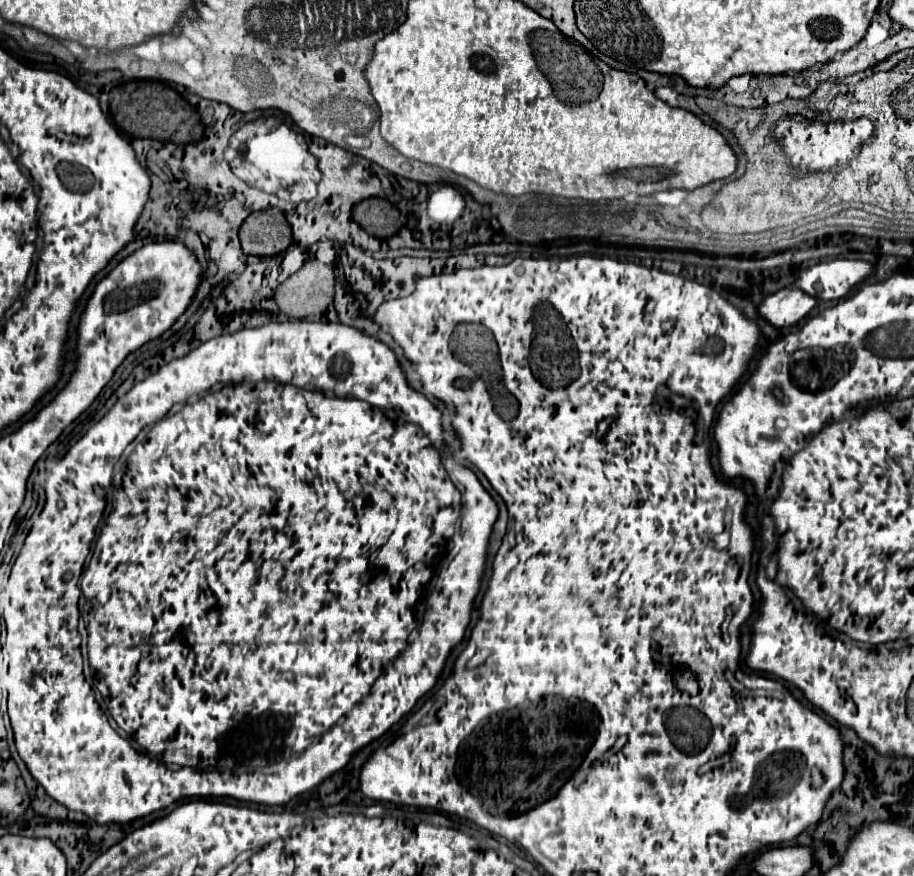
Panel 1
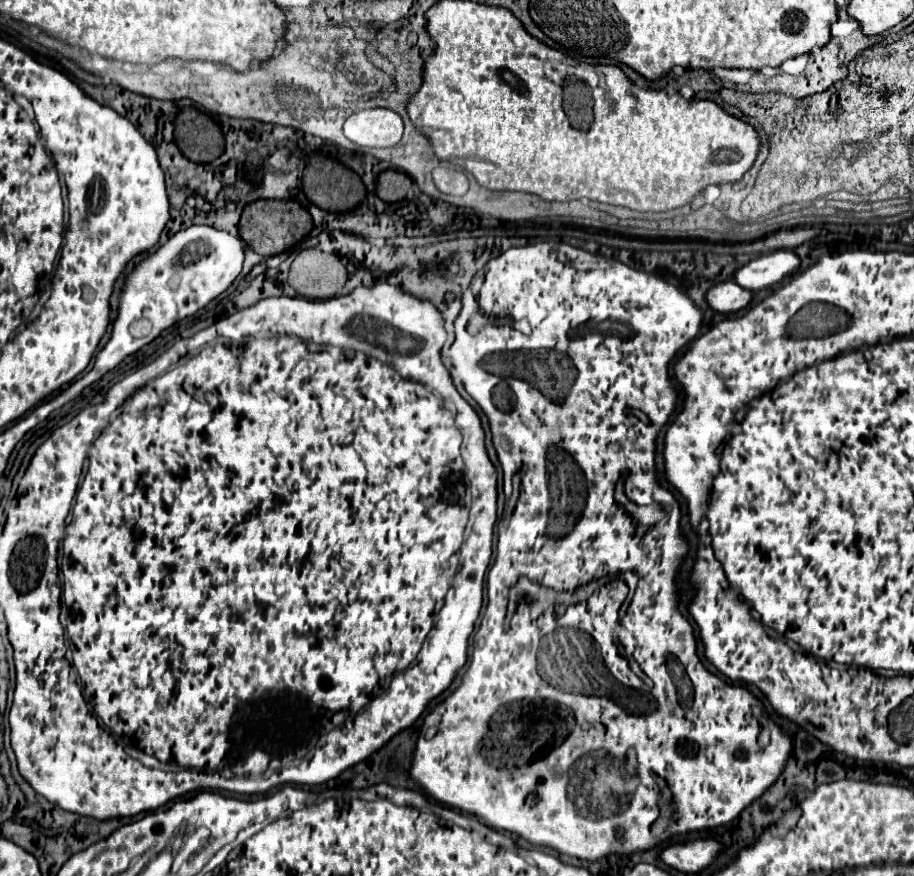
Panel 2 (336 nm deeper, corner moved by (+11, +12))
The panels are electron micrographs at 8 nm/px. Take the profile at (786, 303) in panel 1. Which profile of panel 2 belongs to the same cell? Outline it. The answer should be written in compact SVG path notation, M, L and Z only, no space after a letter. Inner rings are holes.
M720 283L708 291L708 303L712 309L720 313L736 313L748 307L752 301L752 293L748 289L740 289L736 283Z

